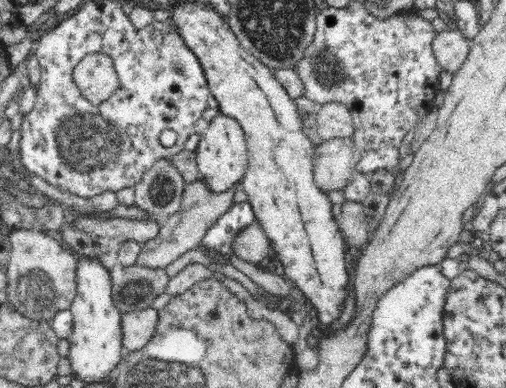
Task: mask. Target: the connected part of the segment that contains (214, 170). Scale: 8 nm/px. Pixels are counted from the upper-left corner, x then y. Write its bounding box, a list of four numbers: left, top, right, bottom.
[196,114,248,193]

